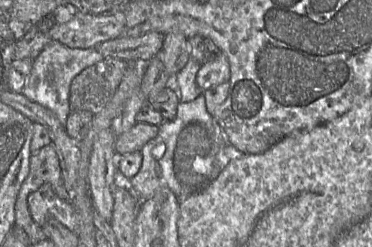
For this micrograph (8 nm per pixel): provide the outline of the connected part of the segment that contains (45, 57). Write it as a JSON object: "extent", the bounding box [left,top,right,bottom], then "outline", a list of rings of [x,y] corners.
{"extent":[22,42,105,127],"outline":[[[50,42],[33,61],[32,70],[22,94],[51,110],[65,127],[67,118],[71,113],[69,94],[73,79],[85,68],[104,59],[105,57],[94,47],[88,49],[69,48],[59,42]]]}

